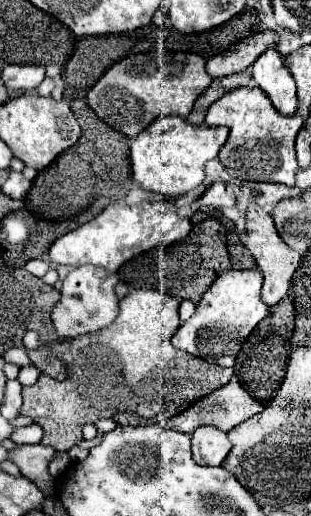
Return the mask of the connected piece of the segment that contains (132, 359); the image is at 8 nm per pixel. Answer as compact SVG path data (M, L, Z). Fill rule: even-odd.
M134 289L120 299L120 315L112 325L102 331L76 337L70 343L54 345L54 353L62 355L62 359L66 361L68 379L56 381L42 373L36 385L22 389L22 415L32 417L44 429L44 445L50 445L58 451L70 451L72 445L82 441L82 427L86 423L96 423L98 419L114 417L122 411L134 411L144 419L156 419L164 413L164 419L172 419L184 409L188 409L192 403L220 389L232 379L234 369L206 363L172 345L170 339L180 327L178 305L180 301L176 297L170 297L156 289Z

